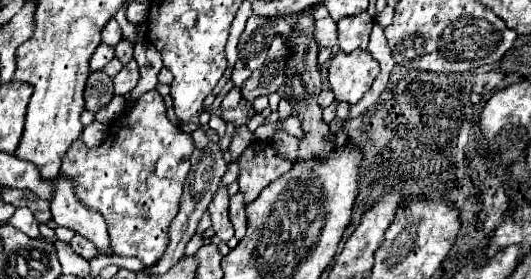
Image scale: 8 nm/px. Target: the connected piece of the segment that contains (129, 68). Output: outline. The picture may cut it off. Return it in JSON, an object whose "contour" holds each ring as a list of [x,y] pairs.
{"contour":[[[131,60],[129,64],[123,66],[123,70],[113,78],[113,84],[115,84],[115,94],[119,96],[125,96],[129,94],[139,82],[139,68],[137,68],[137,62]]]}

